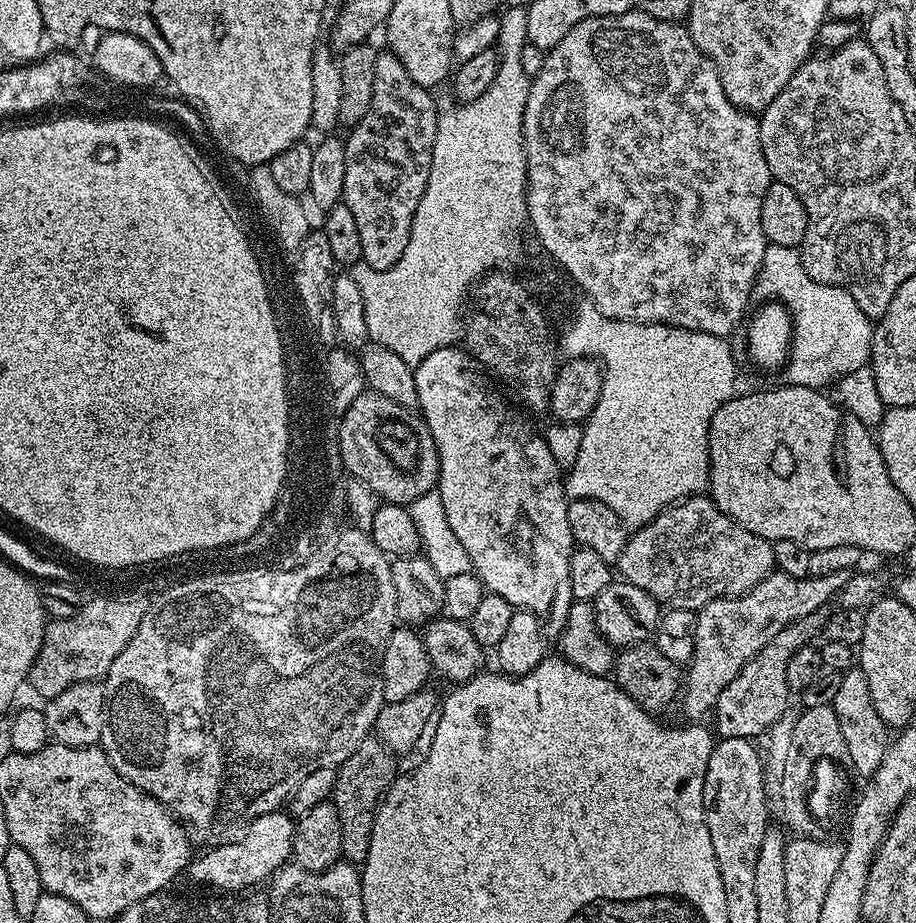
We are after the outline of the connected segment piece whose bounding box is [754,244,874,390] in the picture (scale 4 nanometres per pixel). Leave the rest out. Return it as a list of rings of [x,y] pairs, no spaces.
[[[768,244],[764,249],[760,272],[756,276],[754,292],[757,297],[765,296],[765,301],[779,301],[792,316],[792,347],[790,359],[786,364],[788,384],[824,390],[827,389],[827,384],[828,387],[835,385],[836,381],[846,374],[863,368],[869,363],[872,354],[873,321],[861,310],[858,302],[854,302],[854,298],[850,298],[846,289],[835,288],[822,282],[814,282],[814,278],[810,278],[810,274],[806,274],[797,249]]]

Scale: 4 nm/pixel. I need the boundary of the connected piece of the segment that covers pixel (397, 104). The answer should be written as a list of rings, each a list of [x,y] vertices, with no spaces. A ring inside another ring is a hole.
[[[377,51],[370,110],[366,110],[362,122],[351,125],[352,133],[344,140],[346,182],[342,201],[358,225],[363,263],[375,272],[390,270],[410,242],[414,214],[430,178],[438,119],[432,95],[406,74],[406,66],[393,52]]]

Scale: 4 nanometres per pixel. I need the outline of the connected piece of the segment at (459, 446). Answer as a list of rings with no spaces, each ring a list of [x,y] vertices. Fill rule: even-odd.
[[[453,346],[434,350],[434,354],[427,356],[421,364],[415,365],[414,371],[418,386],[418,402],[420,403],[418,412],[424,417],[440,455],[438,491],[441,494],[442,506],[445,507],[446,519],[456,539],[462,542],[463,549],[469,555],[472,563],[471,571],[479,576],[485,589],[491,595],[506,598],[506,602],[510,602],[513,609],[534,612],[541,618],[547,617],[546,614],[551,608],[557,608],[560,614],[567,613],[568,607],[574,603],[572,587],[570,586],[570,558],[574,547],[570,518],[568,517],[570,500],[564,490],[565,477],[562,475],[562,469],[556,465],[550,454],[550,446],[546,446],[543,435],[538,431],[538,428],[536,432],[535,426],[527,420],[529,417],[523,411],[520,411],[521,413],[515,412],[506,401],[500,400],[498,393],[492,392],[490,385],[484,384],[485,373],[481,371],[477,361],[463,347]]]

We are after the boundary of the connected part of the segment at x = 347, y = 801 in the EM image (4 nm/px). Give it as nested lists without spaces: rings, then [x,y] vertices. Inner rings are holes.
[[[369,738],[339,765],[330,800],[338,810],[338,822],[342,822],[342,856],[349,864],[363,865],[364,859],[368,857],[376,809],[398,775],[396,760],[397,757],[379,739]]]

